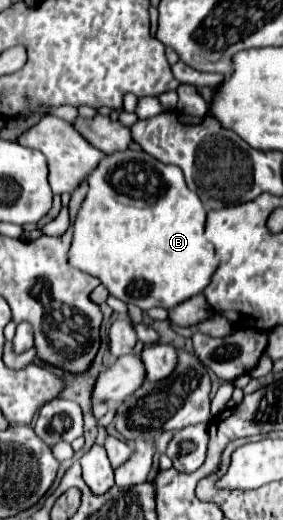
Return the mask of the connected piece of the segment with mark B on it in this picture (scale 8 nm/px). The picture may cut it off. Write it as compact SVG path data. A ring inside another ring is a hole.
M126 150L106 156L106 160L102 160L102 164L88 176L88 186L90 190L74 222L74 238L68 252L70 264L100 278L112 296L136 304L142 312L156 306L172 310L204 292L218 268L218 260L212 244L204 236L208 210L198 194L186 186L180 168L158 162L142 150Z

